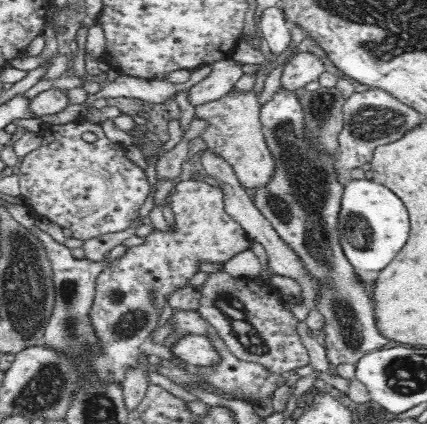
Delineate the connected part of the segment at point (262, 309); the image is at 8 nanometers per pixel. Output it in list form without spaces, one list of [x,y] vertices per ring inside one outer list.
[[[225,271],[212,273],[208,282],[200,287],[203,297],[198,311],[199,315],[216,330],[218,337],[230,350],[230,354],[242,362],[256,363],[262,366],[266,372],[274,375],[309,365],[308,351],[294,329],[298,322],[296,317],[284,308],[279,294],[270,293],[272,289],[268,289],[268,283],[258,281],[254,285],[254,289],[250,289],[248,280],[252,280],[252,278],[234,278]]]

